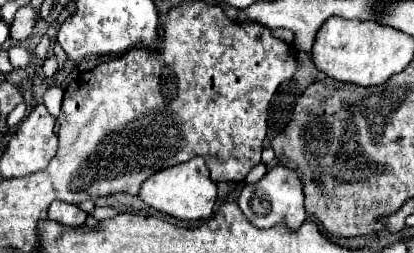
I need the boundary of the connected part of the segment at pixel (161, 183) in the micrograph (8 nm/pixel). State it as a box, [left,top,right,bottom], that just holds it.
[139,156,217,220]

